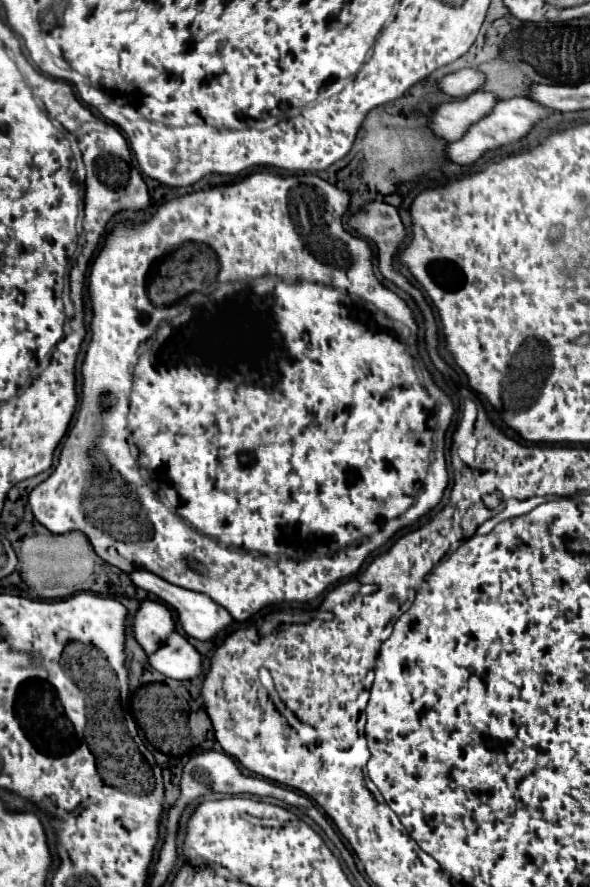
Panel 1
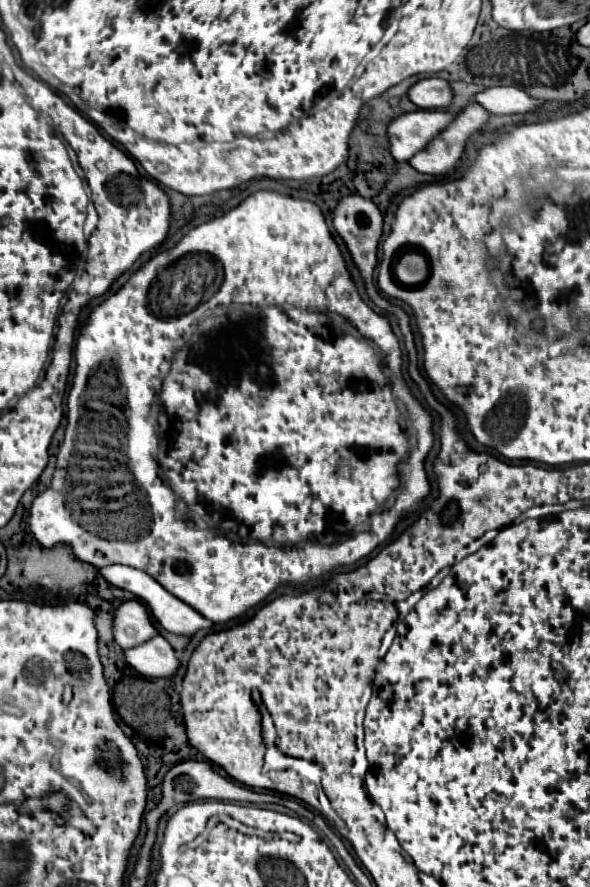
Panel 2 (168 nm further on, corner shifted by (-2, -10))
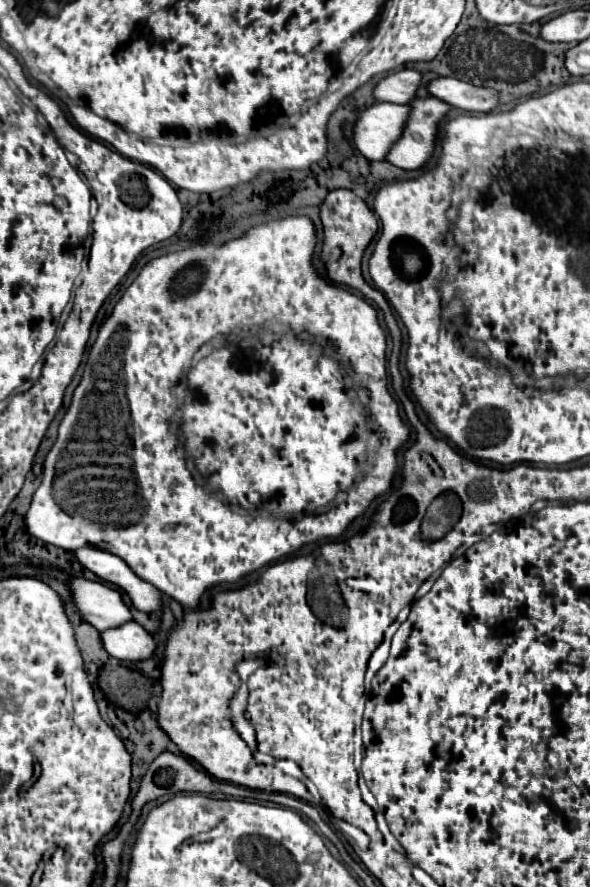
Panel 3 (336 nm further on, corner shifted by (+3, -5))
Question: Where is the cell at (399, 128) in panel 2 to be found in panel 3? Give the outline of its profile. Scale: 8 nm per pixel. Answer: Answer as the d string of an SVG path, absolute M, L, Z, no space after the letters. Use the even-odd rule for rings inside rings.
M373 104L365 108L353 126L353 144L367 160L385 160L385 154L401 136L409 106Z

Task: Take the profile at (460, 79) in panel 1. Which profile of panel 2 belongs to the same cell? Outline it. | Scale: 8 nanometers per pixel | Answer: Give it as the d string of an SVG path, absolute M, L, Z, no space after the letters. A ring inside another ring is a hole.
M422 79L408 91L410 101L414 101L420 109L440 109L448 107L454 99L454 91L450 81L446 79Z

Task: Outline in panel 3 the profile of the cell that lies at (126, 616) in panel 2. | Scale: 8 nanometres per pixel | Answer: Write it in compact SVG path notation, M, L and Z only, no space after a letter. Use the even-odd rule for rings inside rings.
M73 576L69 578L69 590L81 620L95 626L99 632L131 620L129 606L123 602L121 594L109 586Z

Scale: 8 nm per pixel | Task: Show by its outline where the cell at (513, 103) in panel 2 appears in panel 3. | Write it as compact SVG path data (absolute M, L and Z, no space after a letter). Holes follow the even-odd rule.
M435 78L427 84L427 90L449 106L467 112L491 112L499 104L499 94L495 90L479 88L457 78Z

